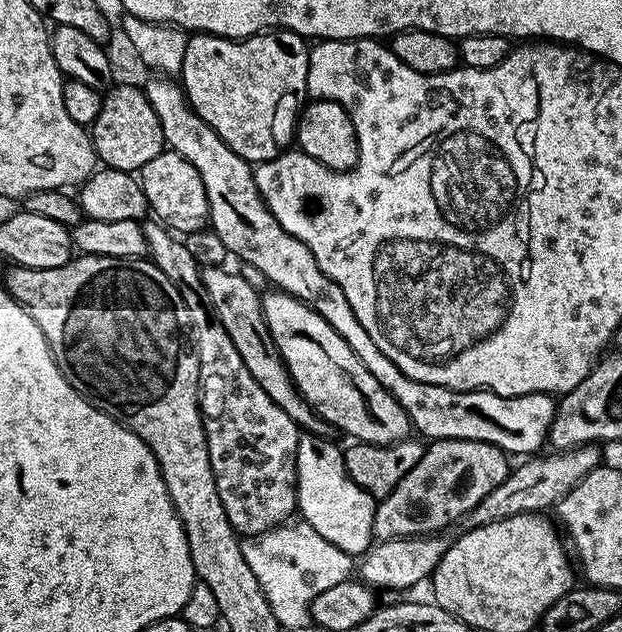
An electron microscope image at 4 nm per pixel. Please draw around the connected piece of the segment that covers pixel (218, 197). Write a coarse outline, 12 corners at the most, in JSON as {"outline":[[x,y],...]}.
{"outline":[[180,83],[143,85],[228,255],[308,304],[426,441],[546,447],[558,401],[412,380]]}

